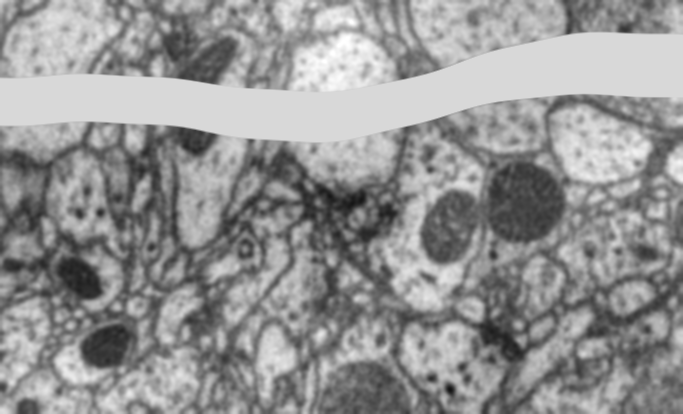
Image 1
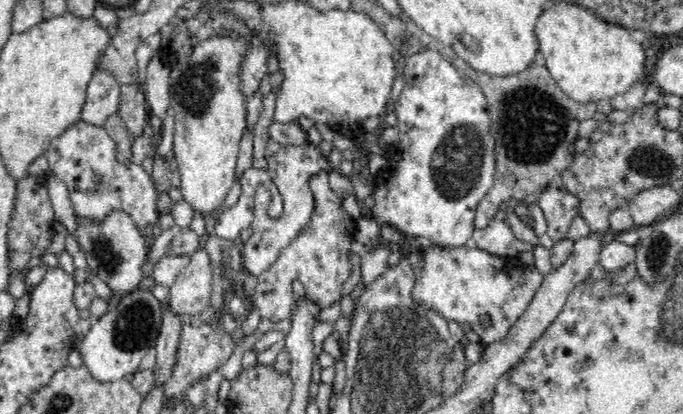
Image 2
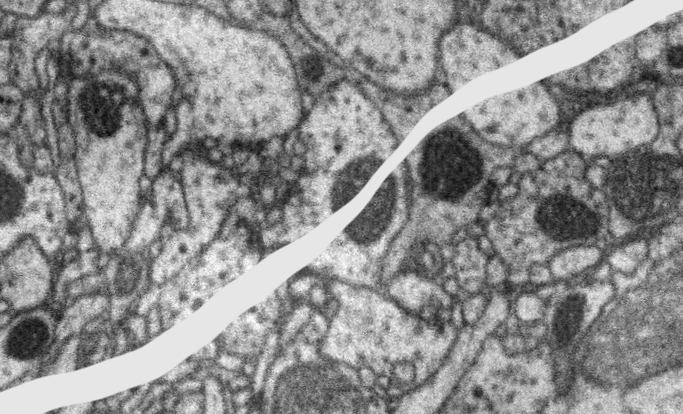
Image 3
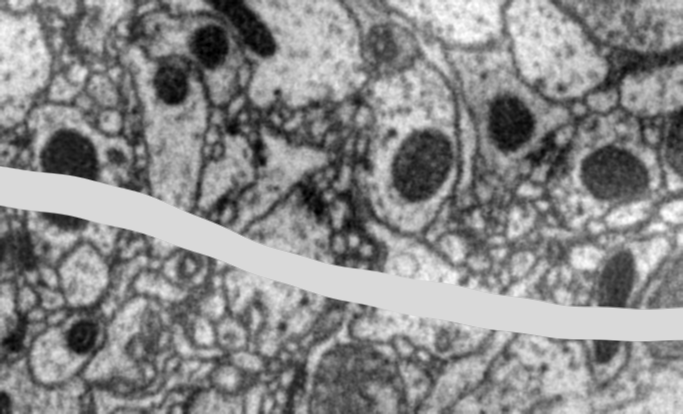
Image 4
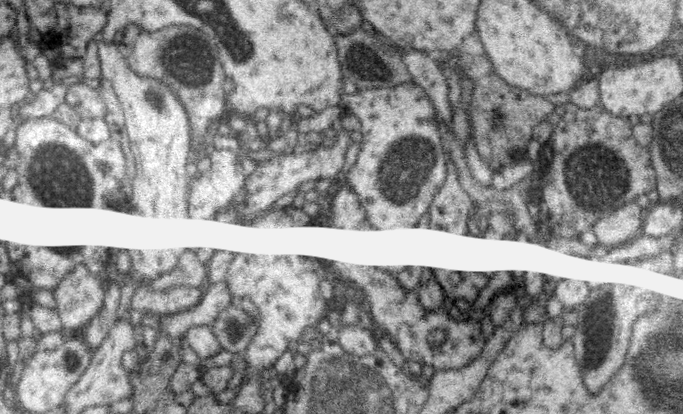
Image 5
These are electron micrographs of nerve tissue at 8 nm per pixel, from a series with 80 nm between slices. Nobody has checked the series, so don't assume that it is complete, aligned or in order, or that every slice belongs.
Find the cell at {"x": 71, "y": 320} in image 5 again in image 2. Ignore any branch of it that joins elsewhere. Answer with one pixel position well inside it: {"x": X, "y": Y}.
{"x": 115, "y": 250}

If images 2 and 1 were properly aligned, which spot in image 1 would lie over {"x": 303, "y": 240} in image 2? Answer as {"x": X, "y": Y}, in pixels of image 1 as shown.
{"x": 283, "y": 291}

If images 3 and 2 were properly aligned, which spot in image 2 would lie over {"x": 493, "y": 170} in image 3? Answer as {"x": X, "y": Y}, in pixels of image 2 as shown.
{"x": 575, "y": 121}

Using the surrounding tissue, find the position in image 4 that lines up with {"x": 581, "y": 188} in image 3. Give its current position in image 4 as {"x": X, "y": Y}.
{"x": 632, "y": 147}

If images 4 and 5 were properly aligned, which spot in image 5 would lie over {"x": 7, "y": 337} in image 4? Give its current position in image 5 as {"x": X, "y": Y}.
{"x": 0, "y": 360}

